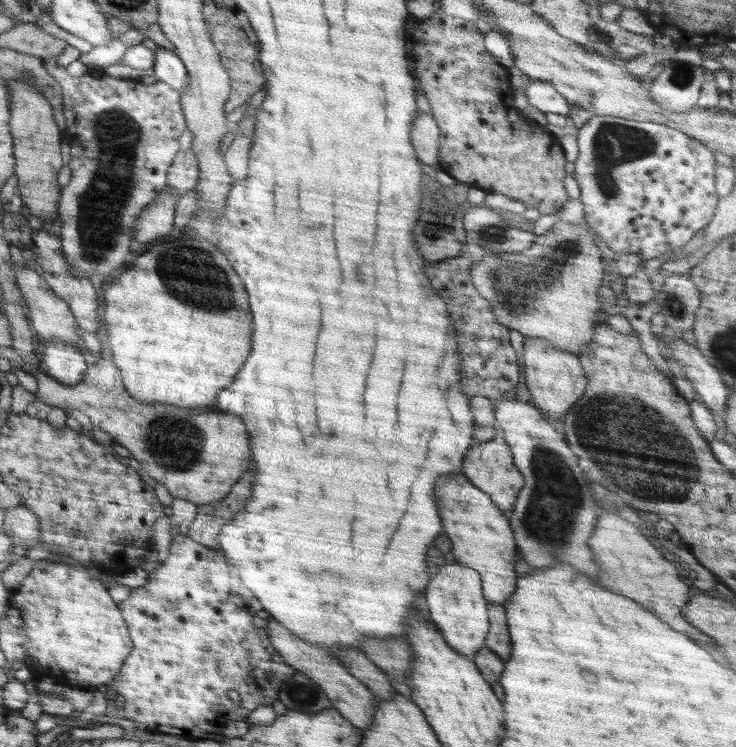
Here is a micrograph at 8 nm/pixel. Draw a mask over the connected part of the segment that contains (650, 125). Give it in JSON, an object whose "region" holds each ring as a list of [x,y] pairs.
{"region":[[[594,114],[585,123],[576,134],[578,141],[579,153],[575,160],[575,179],[580,187],[579,199],[582,201],[585,218],[588,226],[594,234],[600,236],[608,245],[610,250],[618,254],[638,255],[644,262],[650,258],[662,257],[665,253],[669,253],[677,248],[684,247],[698,230],[704,228],[709,223],[709,220],[715,214],[715,208],[718,204],[720,196],[715,189],[715,168],[717,162],[714,159],[714,152],[710,150],[703,142],[688,136],[681,130],[673,129],[672,127],[660,124],[657,122],[636,122],[632,119],[615,117],[612,115],[598,116]]]}

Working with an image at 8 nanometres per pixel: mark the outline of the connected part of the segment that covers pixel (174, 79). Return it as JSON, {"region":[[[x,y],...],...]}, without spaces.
{"region":[[[158,47],[154,53],[153,75],[158,81],[168,84],[180,94],[188,90],[188,73],[183,60],[175,52]]]}

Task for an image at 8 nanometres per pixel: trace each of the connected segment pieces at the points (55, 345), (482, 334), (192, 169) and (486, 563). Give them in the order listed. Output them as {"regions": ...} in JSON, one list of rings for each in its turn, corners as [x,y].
{"regions":[[[[45,339],[44,353],[38,357],[46,374],[67,385],[82,382],[89,367],[84,352],[60,339]]],[[[465,254],[438,261],[426,267],[425,274],[428,277],[430,286],[444,299],[446,308],[451,318],[452,324],[458,334],[459,357],[462,358],[461,376],[464,380],[459,384],[460,390],[468,396],[484,396],[494,401],[501,400],[502,396],[508,390],[516,387],[520,382],[520,367],[521,357],[510,345],[509,328],[501,325],[494,316],[492,307],[489,302],[475,289],[471,281],[471,268],[475,262]]],[[[190,148],[179,150],[167,170],[167,186],[182,197],[188,190],[195,188],[199,177],[198,163]]],[[[452,474],[452,478],[444,478],[444,482],[438,482],[438,506],[440,506],[440,518],[444,522],[444,532],[448,534],[452,542],[452,554],[460,566],[477,570],[481,576],[483,597],[487,602],[504,604],[515,591],[517,574],[515,571],[516,558],[518,558],[517,544],[509,519],[499,509],[488,494],[472,486],[464,474]]]]}

